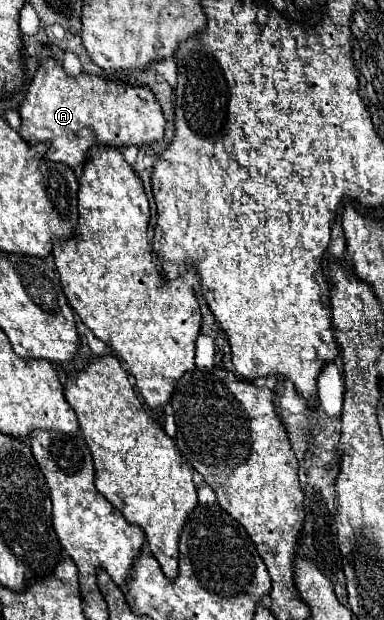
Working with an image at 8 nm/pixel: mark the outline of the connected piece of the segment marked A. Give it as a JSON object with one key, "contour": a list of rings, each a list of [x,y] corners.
{"contour":[[[41,58],[39,68],[29,84],[29,90],[25,94],[25,100],[19,106],[21,114],[21,128],[19,134],[27,144],[37,144],[37,142],[51,142],[51,148],[47,150],[47,160],[53,162],[63,162],[69,168],[77,168],[87,160],[87,150],[95,144],[103,146],[143,146],[151,144],[163,138],[165,130],[165,118],[161,112],[161,106],[155,98],[155,94],[147,86],[131,86],[125,82],[115,82],[115,80],[105,80],[101,76],[91,76],[87,72],[81,72],[79,76],[69,76],[65,68],[55,62],[53,58]]]}

